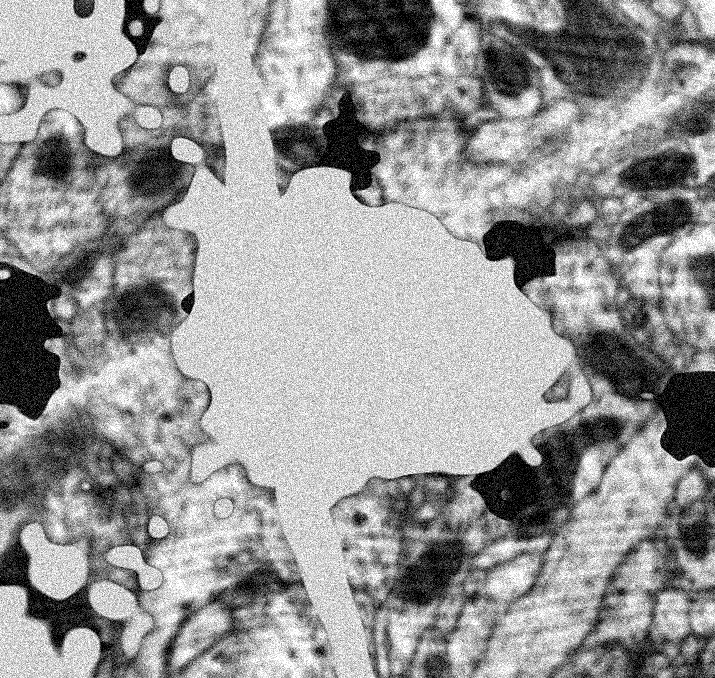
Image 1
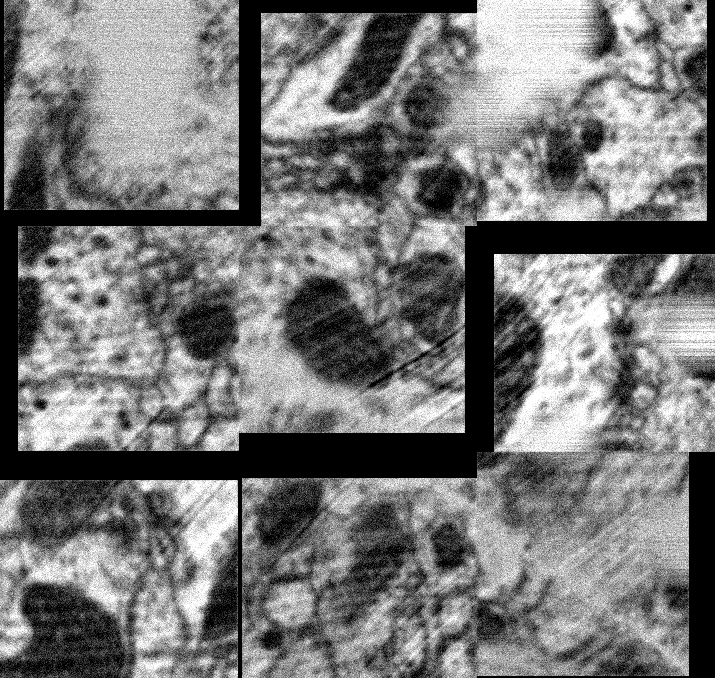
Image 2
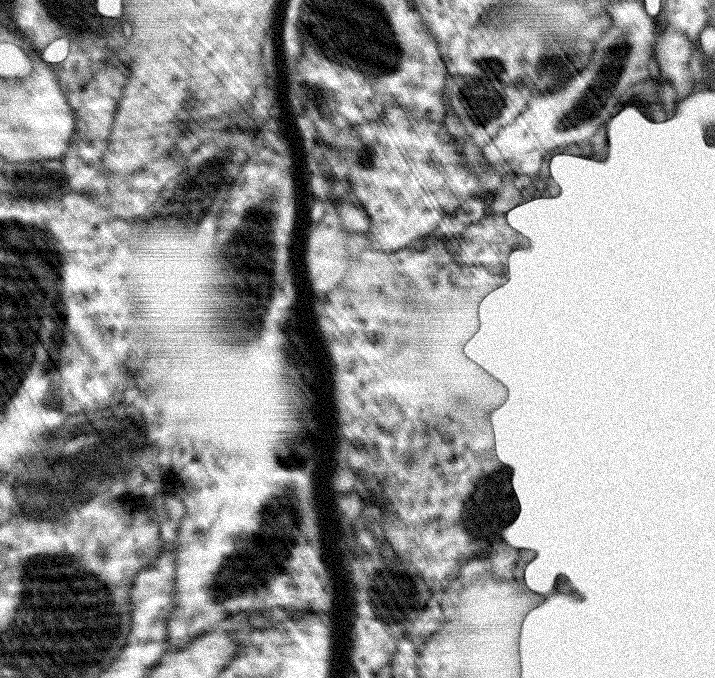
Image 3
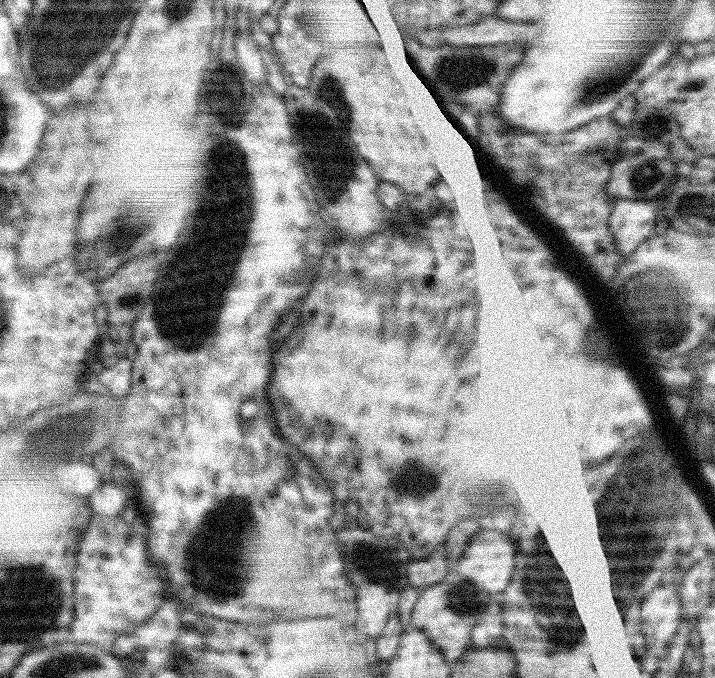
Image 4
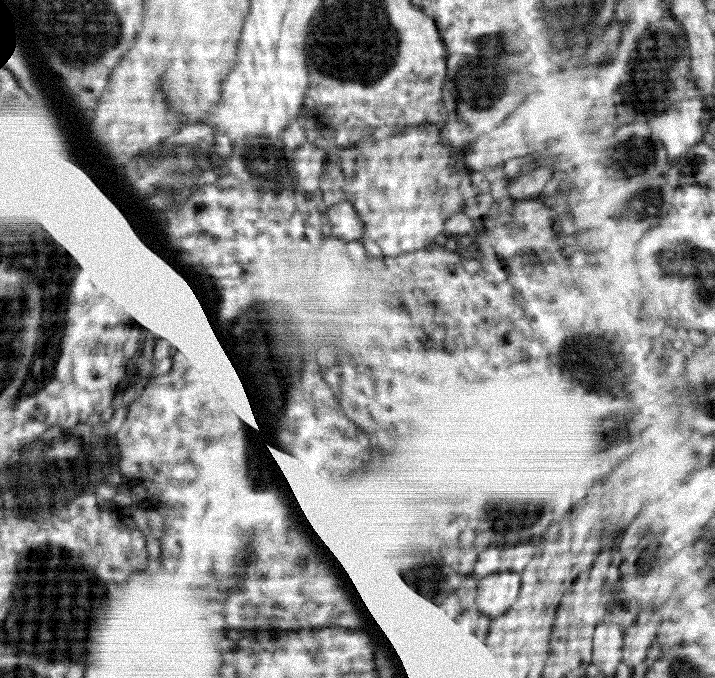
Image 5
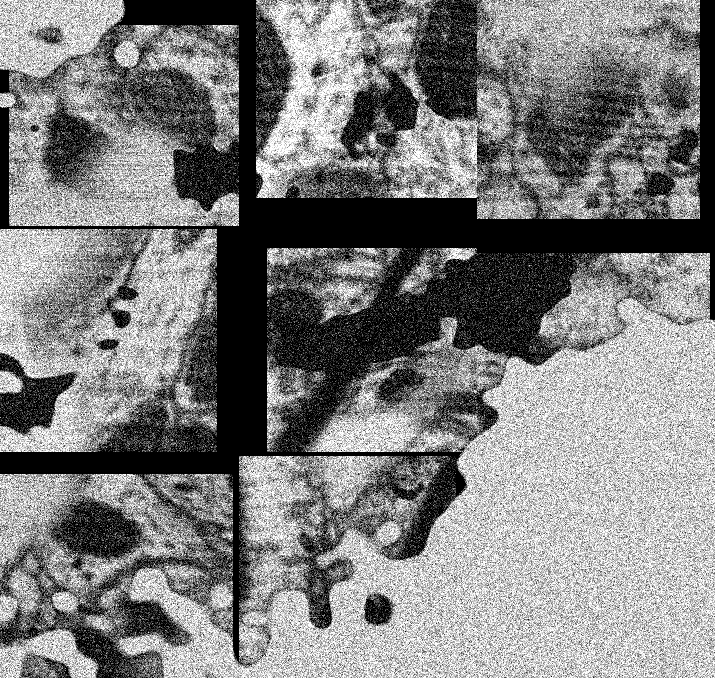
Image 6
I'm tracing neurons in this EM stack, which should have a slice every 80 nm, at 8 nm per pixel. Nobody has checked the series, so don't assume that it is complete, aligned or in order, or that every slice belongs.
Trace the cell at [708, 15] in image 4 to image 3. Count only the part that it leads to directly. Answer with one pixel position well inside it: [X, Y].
[672, 51]

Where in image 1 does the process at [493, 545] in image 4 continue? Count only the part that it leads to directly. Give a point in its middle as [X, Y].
[511, 581]

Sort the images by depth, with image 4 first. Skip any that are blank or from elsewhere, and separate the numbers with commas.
4, 6, 2, 3, 5, 1

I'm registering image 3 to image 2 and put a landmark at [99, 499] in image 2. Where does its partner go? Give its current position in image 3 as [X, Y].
[108, 478]

